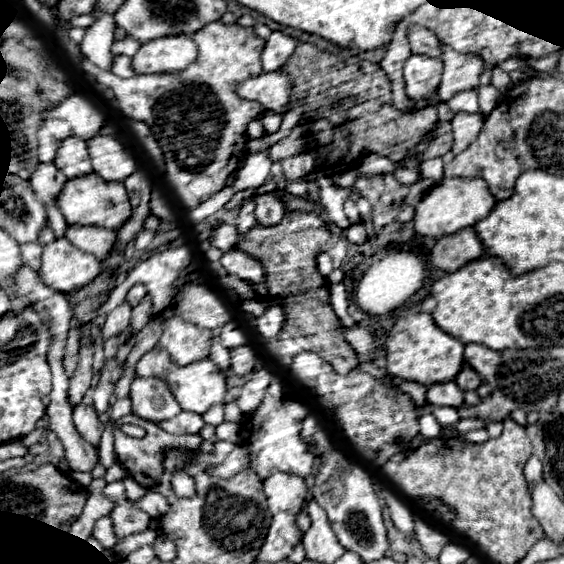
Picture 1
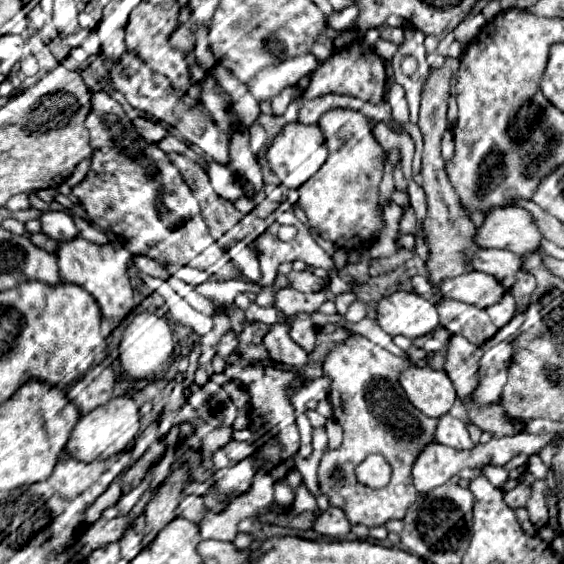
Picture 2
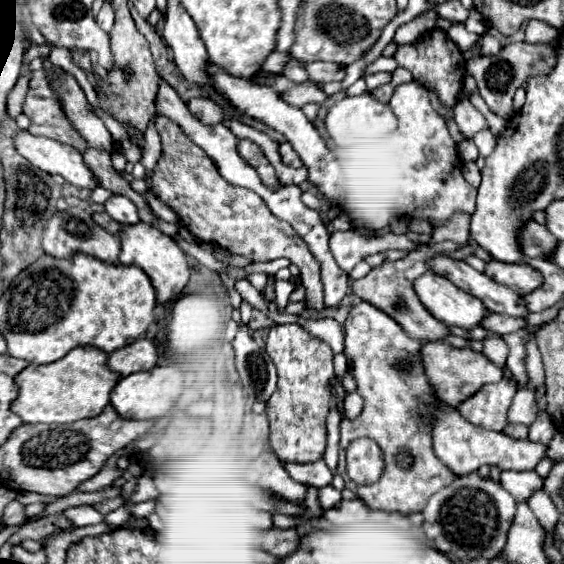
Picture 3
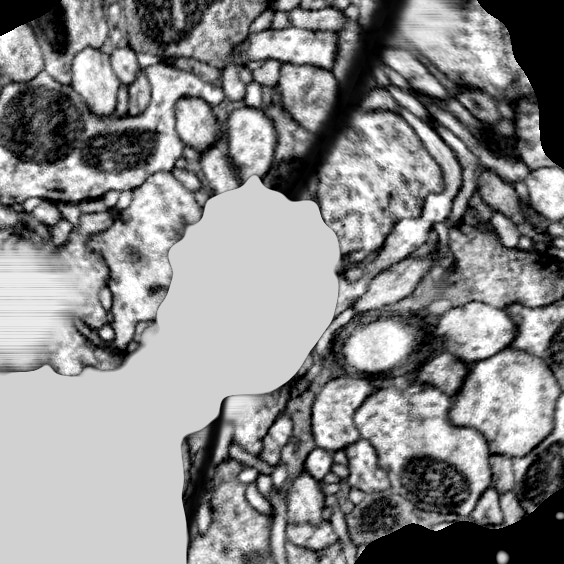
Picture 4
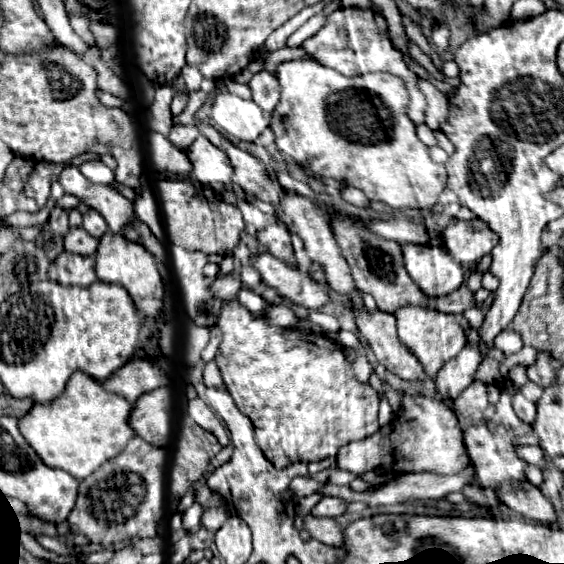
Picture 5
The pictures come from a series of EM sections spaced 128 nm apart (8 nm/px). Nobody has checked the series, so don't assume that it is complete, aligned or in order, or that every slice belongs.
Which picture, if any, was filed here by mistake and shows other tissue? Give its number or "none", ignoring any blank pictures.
none

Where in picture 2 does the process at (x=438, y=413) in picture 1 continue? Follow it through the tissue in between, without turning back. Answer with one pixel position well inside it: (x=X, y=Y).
(x=86, y=231)

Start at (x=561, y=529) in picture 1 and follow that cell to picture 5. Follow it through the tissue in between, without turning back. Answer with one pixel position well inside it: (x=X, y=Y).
(x=118, y=212)

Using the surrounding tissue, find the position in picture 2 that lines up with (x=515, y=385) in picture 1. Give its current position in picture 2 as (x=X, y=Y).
(x=6, y=247)

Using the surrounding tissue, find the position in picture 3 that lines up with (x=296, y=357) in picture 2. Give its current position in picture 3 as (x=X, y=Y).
(x=323, y=323)

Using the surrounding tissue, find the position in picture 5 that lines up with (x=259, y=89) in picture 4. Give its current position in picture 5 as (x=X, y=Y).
(x=465, y=301)

